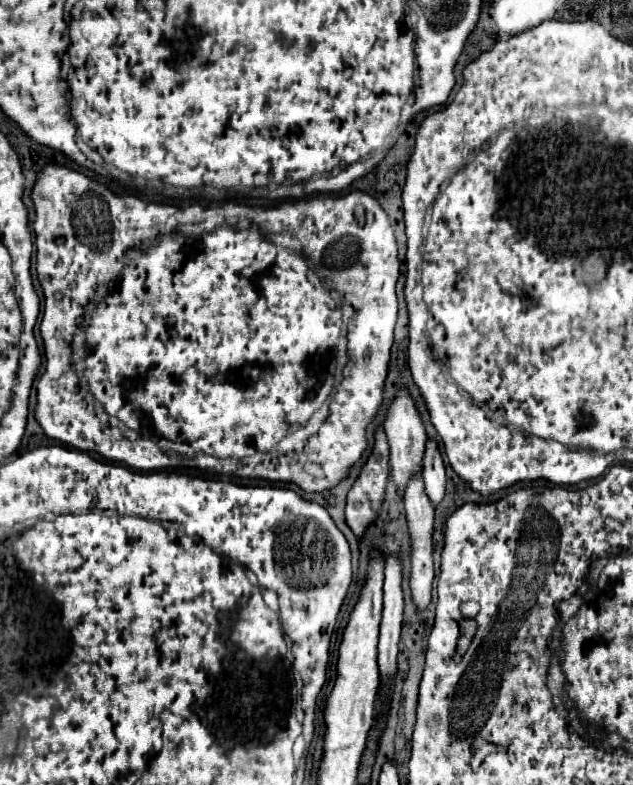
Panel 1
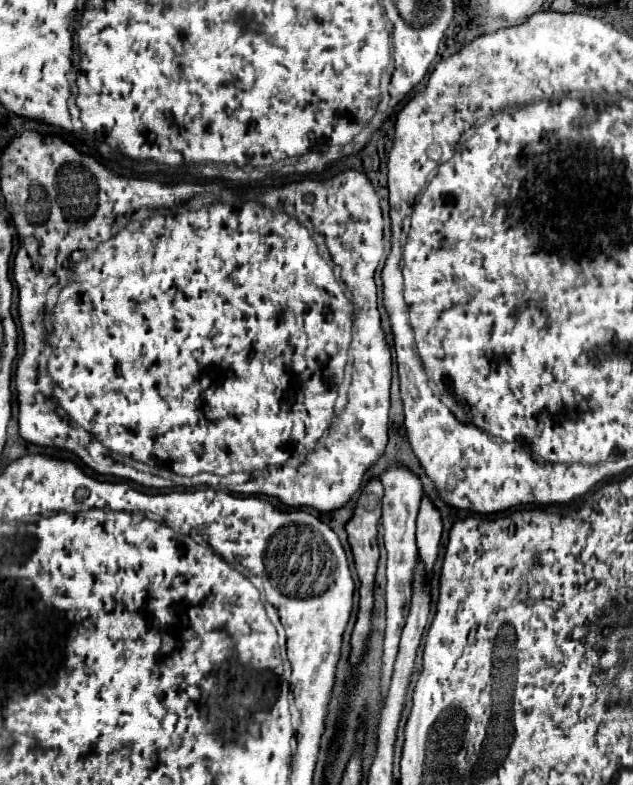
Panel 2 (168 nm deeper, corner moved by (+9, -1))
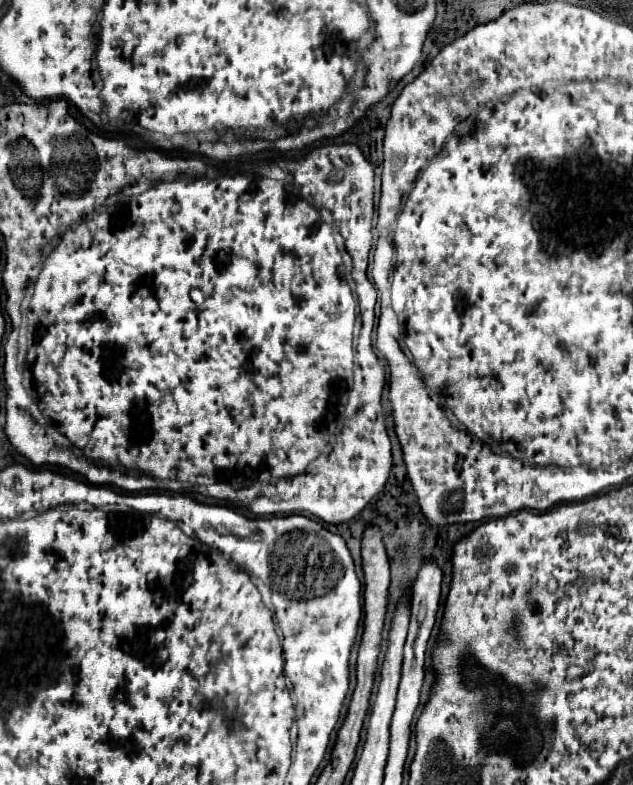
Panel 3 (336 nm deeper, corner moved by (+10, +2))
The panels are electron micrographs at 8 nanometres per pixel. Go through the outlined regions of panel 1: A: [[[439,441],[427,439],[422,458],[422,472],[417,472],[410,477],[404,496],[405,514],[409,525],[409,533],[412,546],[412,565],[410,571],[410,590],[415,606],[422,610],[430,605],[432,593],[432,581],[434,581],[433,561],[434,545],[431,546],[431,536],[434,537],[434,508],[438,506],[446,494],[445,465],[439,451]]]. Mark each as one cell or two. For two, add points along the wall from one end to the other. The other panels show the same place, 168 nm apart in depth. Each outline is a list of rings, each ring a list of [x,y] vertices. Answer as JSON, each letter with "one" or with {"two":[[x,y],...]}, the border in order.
{"A":{"two":[[422,472],[424,492],[434,507]]}}

